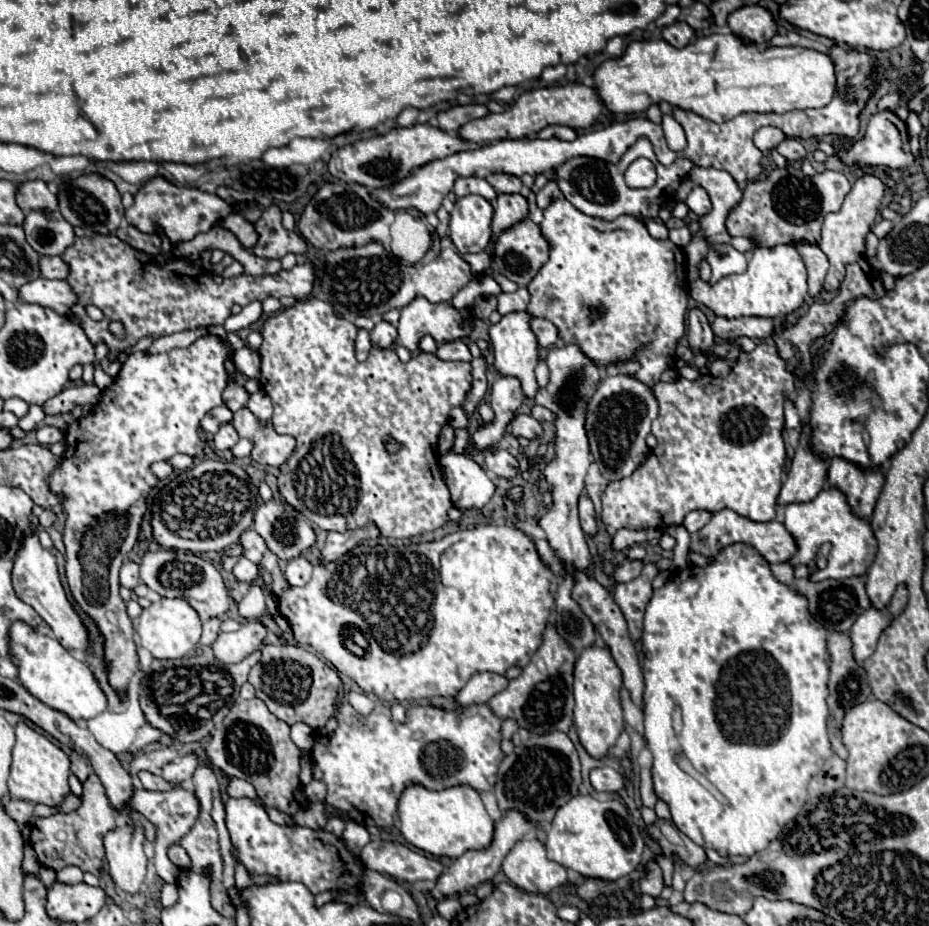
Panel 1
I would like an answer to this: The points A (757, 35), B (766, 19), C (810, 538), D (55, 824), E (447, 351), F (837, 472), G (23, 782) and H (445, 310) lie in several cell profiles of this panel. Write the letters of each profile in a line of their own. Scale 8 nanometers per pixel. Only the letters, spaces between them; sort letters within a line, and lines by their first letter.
A B
C
D
E
F
G
H

